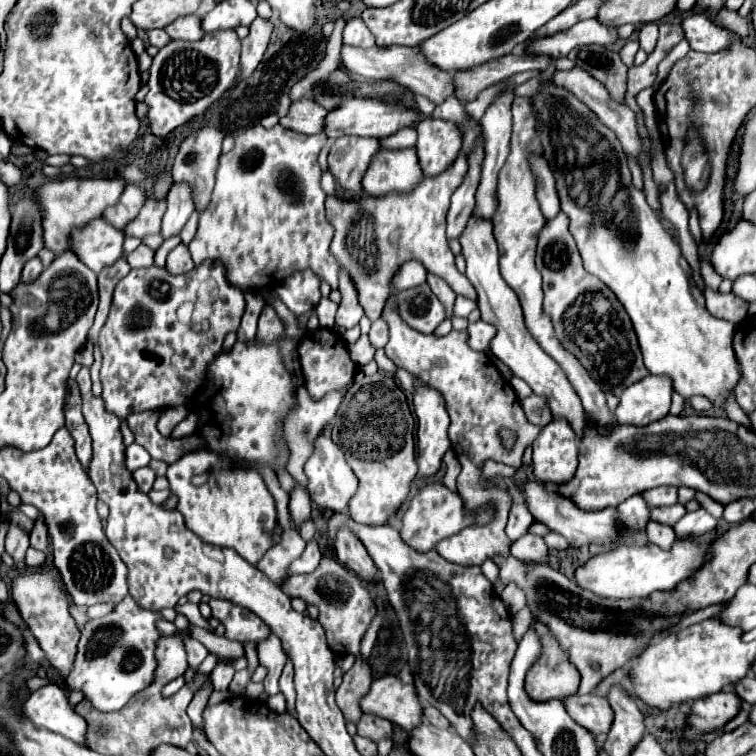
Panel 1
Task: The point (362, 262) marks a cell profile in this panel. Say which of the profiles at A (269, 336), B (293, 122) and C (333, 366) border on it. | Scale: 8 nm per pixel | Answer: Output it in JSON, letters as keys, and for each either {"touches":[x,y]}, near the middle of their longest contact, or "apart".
{"A":"apart","B":"apart","C":"apart"}

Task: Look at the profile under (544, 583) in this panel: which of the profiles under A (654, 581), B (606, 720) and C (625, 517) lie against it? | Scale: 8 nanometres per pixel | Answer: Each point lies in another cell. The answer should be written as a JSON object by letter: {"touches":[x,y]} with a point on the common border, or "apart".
{"A":{"touches":[602,596]},"B":{"touches":[585,695]},"C":"apart"}

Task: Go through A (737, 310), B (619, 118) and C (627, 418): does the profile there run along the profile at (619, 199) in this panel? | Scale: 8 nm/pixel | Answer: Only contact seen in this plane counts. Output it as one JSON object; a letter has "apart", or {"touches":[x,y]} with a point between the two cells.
{"A":{"touches":[713,314]},"B":{"touches":[590,110]},"C":{"touches":[666,376]}}

